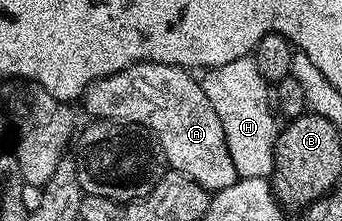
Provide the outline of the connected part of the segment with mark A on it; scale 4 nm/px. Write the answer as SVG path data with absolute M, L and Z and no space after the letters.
M141 61L95 81L81 98L92 118L134 123L147 130L163 149L163 160L174 172L193 179L202 189L218 191L240 178L225 143L225 131L202 84L178 65Z

